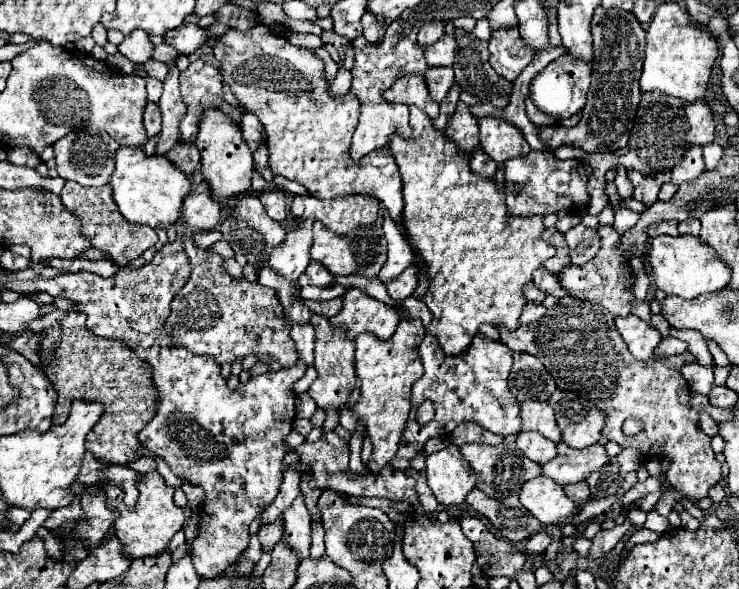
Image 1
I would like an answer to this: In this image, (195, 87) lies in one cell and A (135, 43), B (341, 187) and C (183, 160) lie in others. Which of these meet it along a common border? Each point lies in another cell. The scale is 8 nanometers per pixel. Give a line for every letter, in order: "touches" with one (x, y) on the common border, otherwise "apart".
A: apart
B: touches (220, 73)
C: touches (186, 143)

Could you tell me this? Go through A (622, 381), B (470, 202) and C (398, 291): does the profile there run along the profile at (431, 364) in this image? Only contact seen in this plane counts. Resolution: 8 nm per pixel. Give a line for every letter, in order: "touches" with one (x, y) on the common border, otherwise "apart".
A: touches (506, 345)
B: touches (444, 351)
C: apart

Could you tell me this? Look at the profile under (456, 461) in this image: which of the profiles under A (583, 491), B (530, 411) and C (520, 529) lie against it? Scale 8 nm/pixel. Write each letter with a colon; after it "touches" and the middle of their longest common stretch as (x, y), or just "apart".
A: apart
B: apart
C: touches (468, 493)

